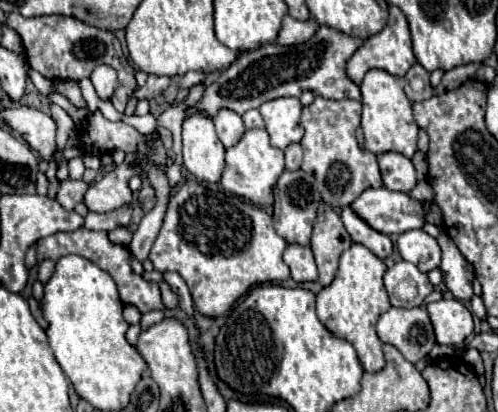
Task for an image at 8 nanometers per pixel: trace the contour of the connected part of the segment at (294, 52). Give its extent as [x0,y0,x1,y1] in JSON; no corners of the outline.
[185,27,361,119]

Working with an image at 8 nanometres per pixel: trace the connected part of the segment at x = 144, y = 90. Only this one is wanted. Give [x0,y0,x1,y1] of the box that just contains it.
[129,77,169,101]

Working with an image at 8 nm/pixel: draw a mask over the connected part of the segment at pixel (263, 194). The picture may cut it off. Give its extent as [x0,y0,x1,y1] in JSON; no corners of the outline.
[221,129,285,207]

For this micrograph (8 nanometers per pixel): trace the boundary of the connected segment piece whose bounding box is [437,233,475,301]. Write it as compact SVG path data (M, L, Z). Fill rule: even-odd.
M441 233L437 237L437 243L441 247L443 259L441 259L441 271L445 275L445 285L459 301L471 301L473 297L473 265L465 261L465 257L459 253L455 243L449 239L447 233Z

